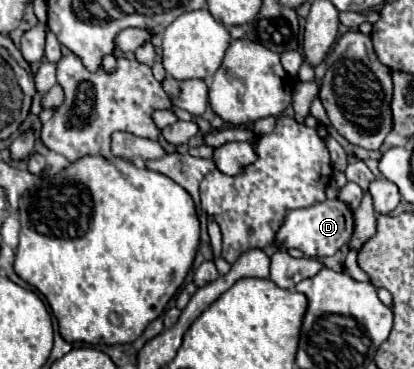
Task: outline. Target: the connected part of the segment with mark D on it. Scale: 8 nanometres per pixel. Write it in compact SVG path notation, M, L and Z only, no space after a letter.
M334 198L334 200L318 202L308 208L298 208L298 210L288 212L280 230L276 232L274 244L284 246L286 250L298 248L306 256L318 258L318 256L332 256L334 252L338 252L346 242L350 242L352 234L354 234L352 210L340 198Z

